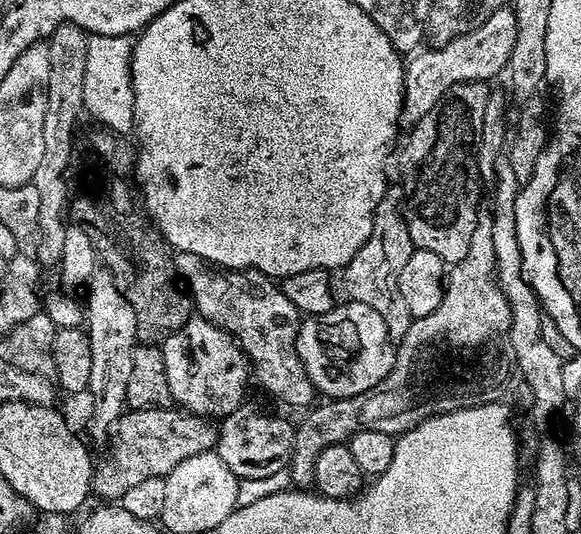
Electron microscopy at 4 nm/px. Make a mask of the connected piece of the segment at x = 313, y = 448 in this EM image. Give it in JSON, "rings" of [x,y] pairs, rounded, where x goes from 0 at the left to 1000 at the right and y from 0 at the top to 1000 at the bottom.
{"rings":[[[840,390],[821,391],[816,442],[809,442],[809,464],[802,464],[802,479],[792,491],[776,493],[764,530],[761,569],[740,584],[740,592],[711,596],[699,629],[678,655],[675,695],[644,727],[601,745],[575,745],[552,751],[528,770],[516,798],[508,800],[503,863],[496,867],[501,908],[509,914],[537,910],[540,891],[540,861],[547,846],[563,835],[582,835],[597,830],[618,805],[639,801],[656,805],[676,816],[701,815],[718,803],[737,783],[750,775],[766,775],[793,768],[804,760],[823,760],[830,753],[849,751],[854,728],[874,708],[874,691],[885,685],[881,648],[874,642],[878,629],[878,569],[871,554],[855,536],[852,524],[854,489],[850,487],[850,427],[847,425],[847,395]]]}

